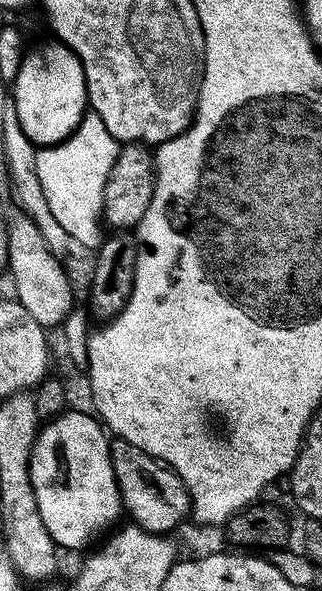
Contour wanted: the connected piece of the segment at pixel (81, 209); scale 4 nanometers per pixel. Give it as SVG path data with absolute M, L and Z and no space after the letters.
M86 112L70 138L57 146L38 149L35 164L43 168L46 179L49 178L89 178L85 190L77 190L73 182L57 182L45 192L45 208L50 219L57 221L57 226L69 238L74 238L89 252L96 251L103 241L103 211L105 209L104 191L111 168L117 159L119 144L107 132L103 120L95 113Z

